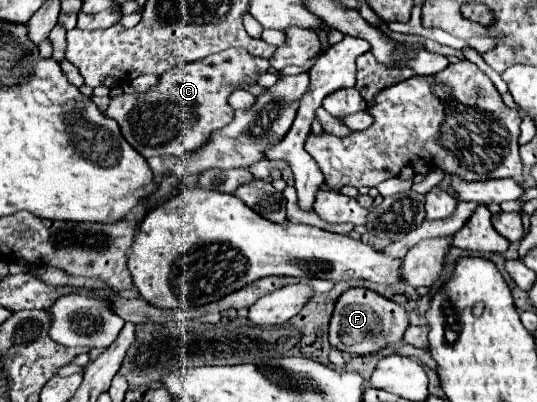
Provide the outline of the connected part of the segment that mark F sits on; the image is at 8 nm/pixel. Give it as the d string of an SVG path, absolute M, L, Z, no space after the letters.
M348 289L336 301L328 337L334 349L348 353L352 357L368 357L368 355L374 355L378 349L398 343L404 337L404 331L408 329L408 325L410 325L408 315L400 305L368 289Z

